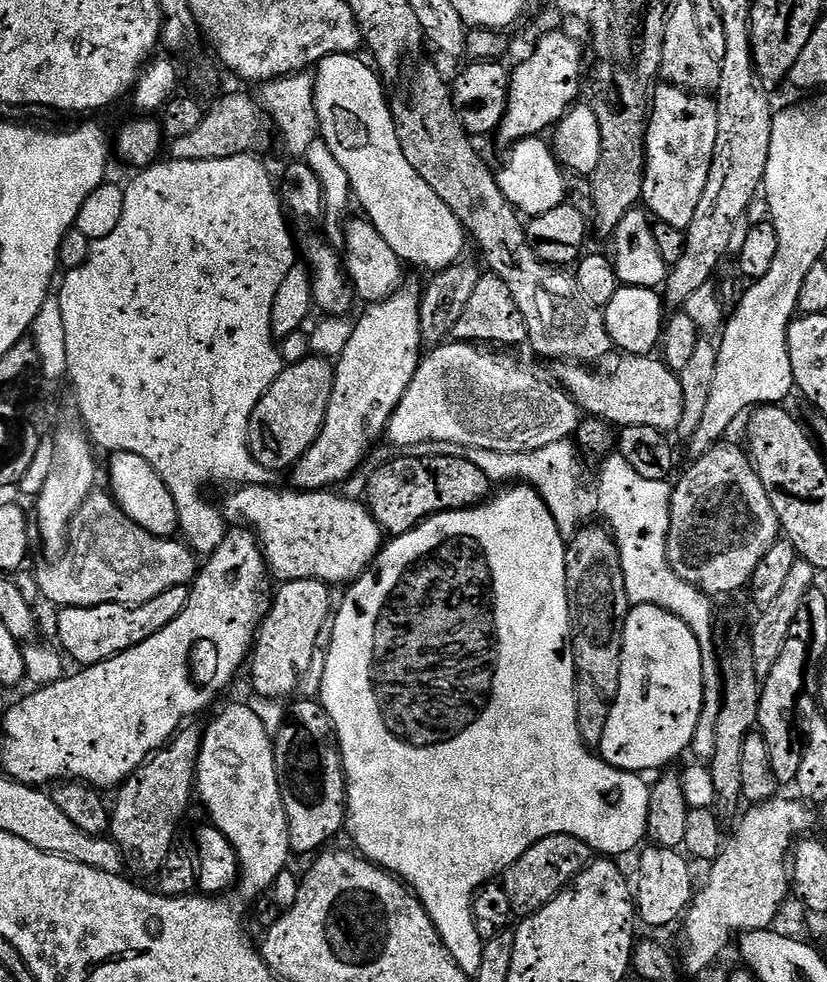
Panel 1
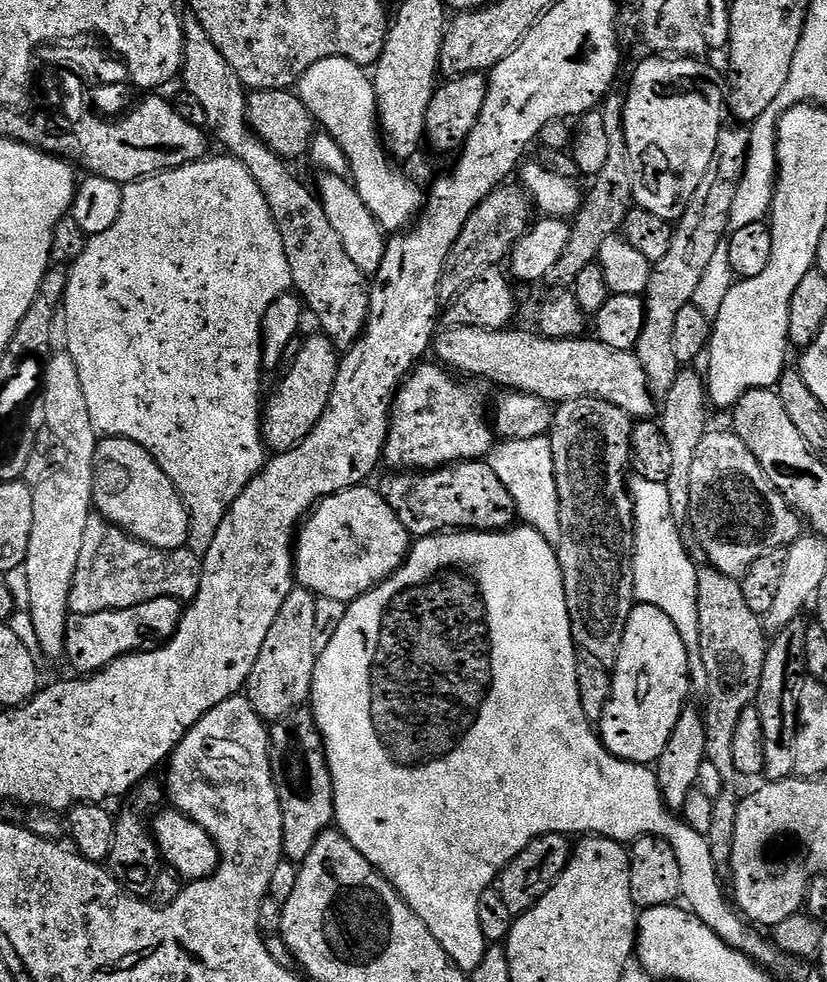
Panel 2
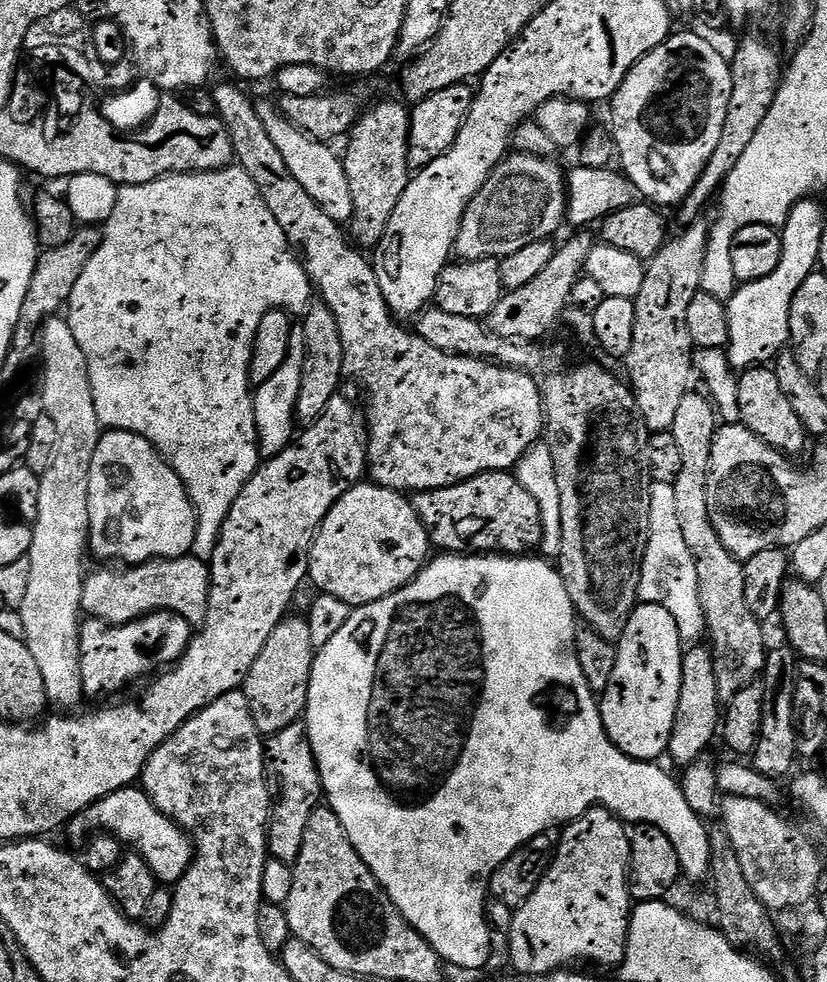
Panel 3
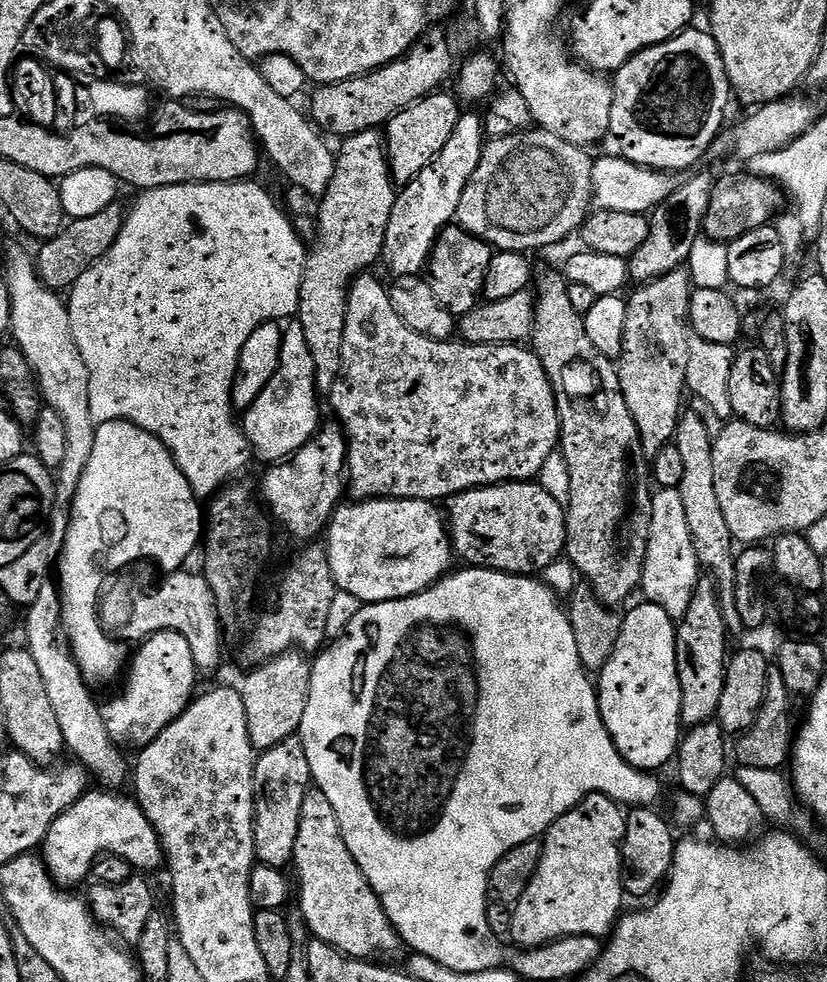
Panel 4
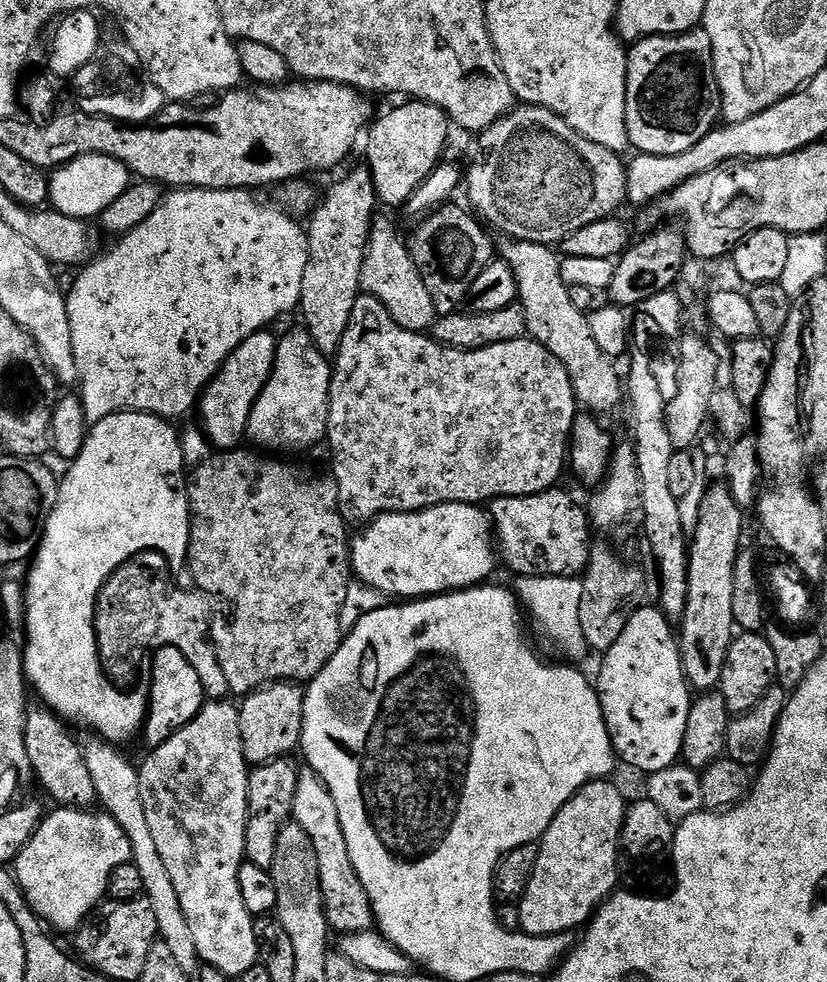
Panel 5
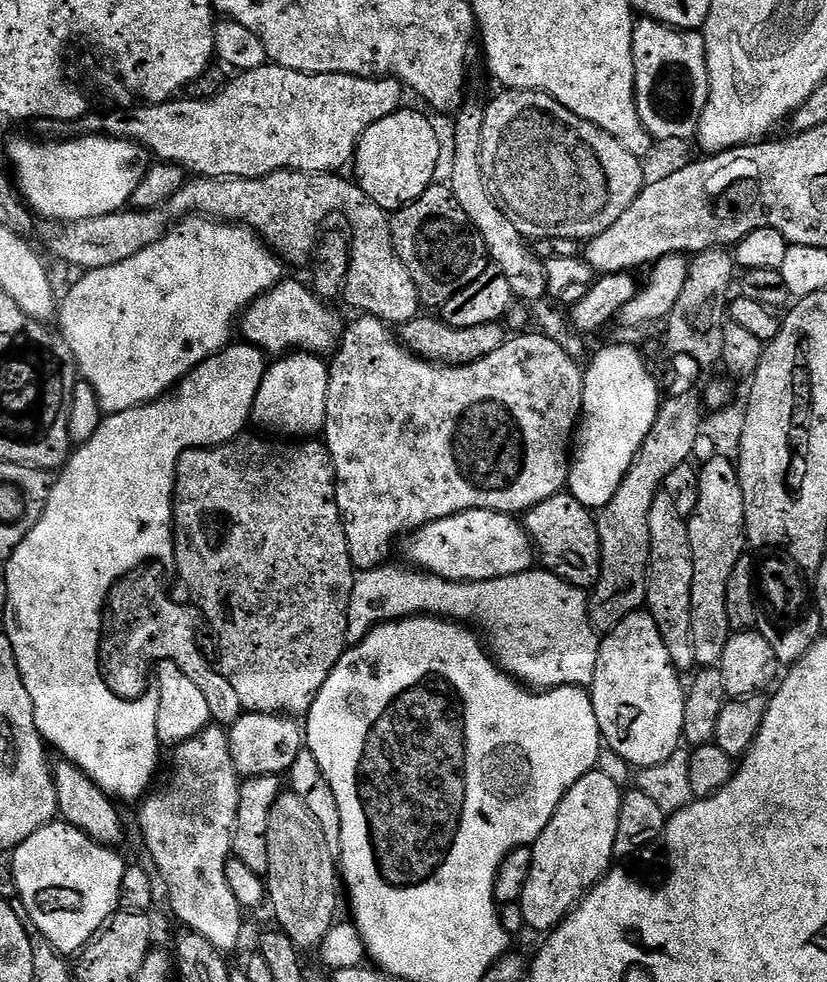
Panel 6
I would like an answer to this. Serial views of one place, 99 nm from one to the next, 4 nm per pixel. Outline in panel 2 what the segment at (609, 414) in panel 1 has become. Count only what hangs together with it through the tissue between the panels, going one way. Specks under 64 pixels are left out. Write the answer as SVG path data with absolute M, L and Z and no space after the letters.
M455 326L444 331L435 337L434 356L436 352L435 359L453 373L481 376L492 384L501 384L501 389L529 392L531 396L553 405L593 396L618 406L618 410L626 410L626 414L633 418L652 418L657 415L657 397L648 384L646 370L635 351L614 349L597 338L552 340L535 331L491 332L485 328Z

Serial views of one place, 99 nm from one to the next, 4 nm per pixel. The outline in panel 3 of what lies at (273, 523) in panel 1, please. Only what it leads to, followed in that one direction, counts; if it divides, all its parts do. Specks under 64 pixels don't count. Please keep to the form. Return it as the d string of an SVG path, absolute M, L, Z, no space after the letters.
M361 482L355 484L346 494L342 494L342 498L338 498L338 502L326 514L326 518L322 522L322 526L318 530L318 534L312 543L310 550L310 562L308 563L308 580L316 583L320 587L319 591L326 596L333 596L342 602L351 604L353 609L370 606L374 602L378 602L382 598L386 598L390 594L394 594L398 590L402 590L402 586L406 586L413 578L424 568L430 559L430 545L428 543L428 535L422 526L422 522L416 513L415 503L405 493L395 492L389 488L379 488L378 485L371 482Z

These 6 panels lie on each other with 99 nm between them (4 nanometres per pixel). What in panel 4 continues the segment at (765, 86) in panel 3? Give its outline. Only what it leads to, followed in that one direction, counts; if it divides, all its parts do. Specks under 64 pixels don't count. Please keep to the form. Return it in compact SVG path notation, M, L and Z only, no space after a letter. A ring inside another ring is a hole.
M697 171L697 176L689 175L688 181L677 183L674 194L666 198L651 213L648 225L650 234L646 236L646 242L641 249L628 260L629 277L637 285L649 284L651 280L662 278L666 274L683 269L690 258L690 250L694 250L694 242L702 239L704 231L704 219L710 206L714 176L708 172ZM692 176L692 177L691 177Z

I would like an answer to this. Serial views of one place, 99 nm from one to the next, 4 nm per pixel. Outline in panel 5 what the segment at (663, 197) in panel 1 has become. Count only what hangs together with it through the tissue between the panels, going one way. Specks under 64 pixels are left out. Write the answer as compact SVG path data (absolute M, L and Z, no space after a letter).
M703 30L681 32L679 36L648 36L628 48L626 78L626 130L629 145L645 156L686 154L690 146L698 146L706 134L721 123L720 87L714 74L714 58L710 38Z

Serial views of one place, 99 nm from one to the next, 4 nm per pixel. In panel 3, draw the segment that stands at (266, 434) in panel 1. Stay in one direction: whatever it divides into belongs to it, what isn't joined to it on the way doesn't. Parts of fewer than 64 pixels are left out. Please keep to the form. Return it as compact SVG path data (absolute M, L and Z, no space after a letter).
M316 302L303 313L302 323L305 328L305 366L302 370L301 390L298 393L295 419L301 425L307 426L323 416L330 398L341 391L340 380L345 379L344 355L342 354L342 334L338 334L338 322L334 322L334 314L322 302Z

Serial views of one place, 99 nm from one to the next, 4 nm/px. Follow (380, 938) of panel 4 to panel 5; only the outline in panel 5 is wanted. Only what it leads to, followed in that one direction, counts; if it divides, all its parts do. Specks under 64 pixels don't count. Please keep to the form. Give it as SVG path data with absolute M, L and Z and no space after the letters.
M300 768L298 790L294 790L294 802L290 806L291 819L314 842L314 854L318 854L318 878L322 886L324 913L328 919L329 929L333 933L367 932L373 927L370 898L350 862L350 850L346 846L346 834L342 834L342 818L338 818L338 806L324 784L323 778L313 768Z

